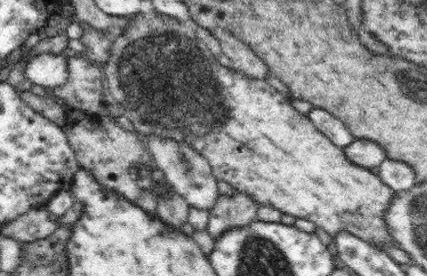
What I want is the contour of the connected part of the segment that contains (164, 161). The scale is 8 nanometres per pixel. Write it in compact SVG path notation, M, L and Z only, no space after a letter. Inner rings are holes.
M151 139L146 145L154 162L154 169L162 174L162 177L168 179L184 201L188 202L189 206L194 206L198 209L206 209L208 211L214 209L215 203L219 199L217 179L211 174L209 163L197 153L196 150L184 143L177 143L174 139Z

